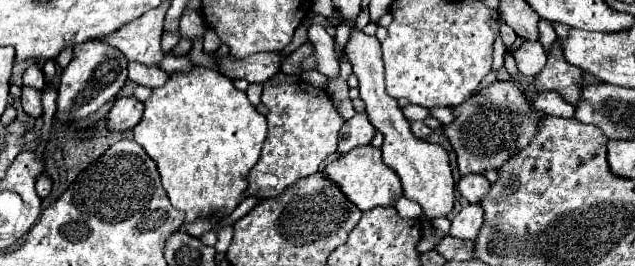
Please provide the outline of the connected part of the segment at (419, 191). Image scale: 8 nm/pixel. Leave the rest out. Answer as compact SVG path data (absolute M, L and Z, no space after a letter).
M351 31L345 53L353 63L353 73L359 79L359 97L367 105L367 117L371 125L383 133L383 163L389 165L403 183L403 195L411 201L417 201L423 207L425 221L433 217L445 217L453 209L453 189L455 181L449 167L447 151L441 145L431 145L413 137L409 121L403 117L403 111L397 105L397 99L385 93L383 85L383 61L381 61L381 43L377 37L369 37L361 31Z

